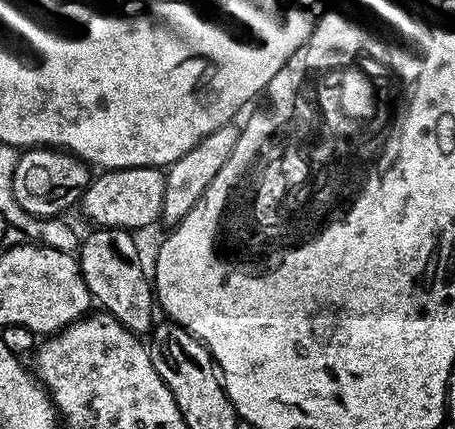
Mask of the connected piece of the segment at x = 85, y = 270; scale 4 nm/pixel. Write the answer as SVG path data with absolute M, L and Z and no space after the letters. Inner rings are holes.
M98 227L79 248L81 273L90 297L97 300L102 309L115 317L127 330L145 334L154 327L155 288L151 280L144 276L139 266L138 251L132 231L121 228Z

